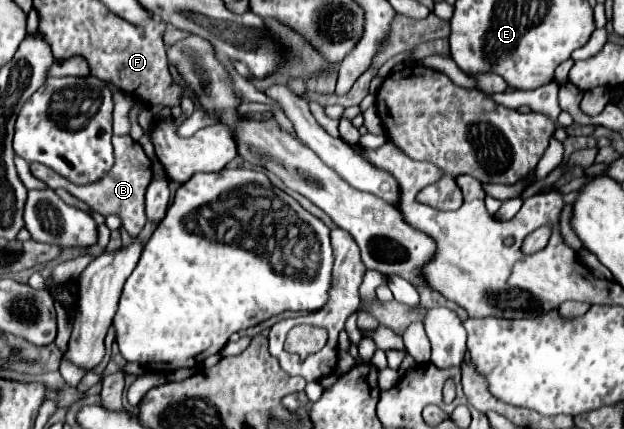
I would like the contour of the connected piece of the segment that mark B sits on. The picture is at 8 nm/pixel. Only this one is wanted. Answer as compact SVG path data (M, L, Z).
M129 135L125 137L113 137L113 148L115 165L111 169L111 173L107 173L107 177L95 185L87 185L87 187L79 187L79 185L69 185L69 181L65 177L55 175L55 171L49 171L45 165L39 163L31 163L31 175L41 179L43 183L47 183L51 189L65 189L67 193L75 195L77 199L85 201L93 211L101 213L101 215L111 215L111 213L119 213L123 215L123 223L125 223L125 231L131 237L137 237L139 231L145 225L145 213L143 213L143 205L145 205L145 192L148 184L144 184L143 176L143 147L139 143L135 143Z

